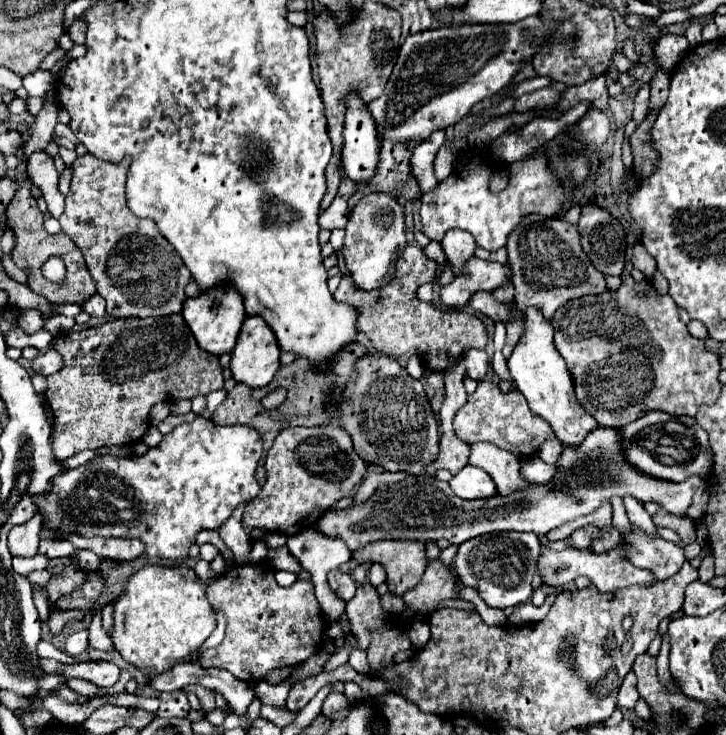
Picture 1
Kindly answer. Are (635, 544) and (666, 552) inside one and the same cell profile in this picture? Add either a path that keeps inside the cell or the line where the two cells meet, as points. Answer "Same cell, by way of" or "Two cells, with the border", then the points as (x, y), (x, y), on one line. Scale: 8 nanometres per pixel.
Same cell, by way of (665, 556)

